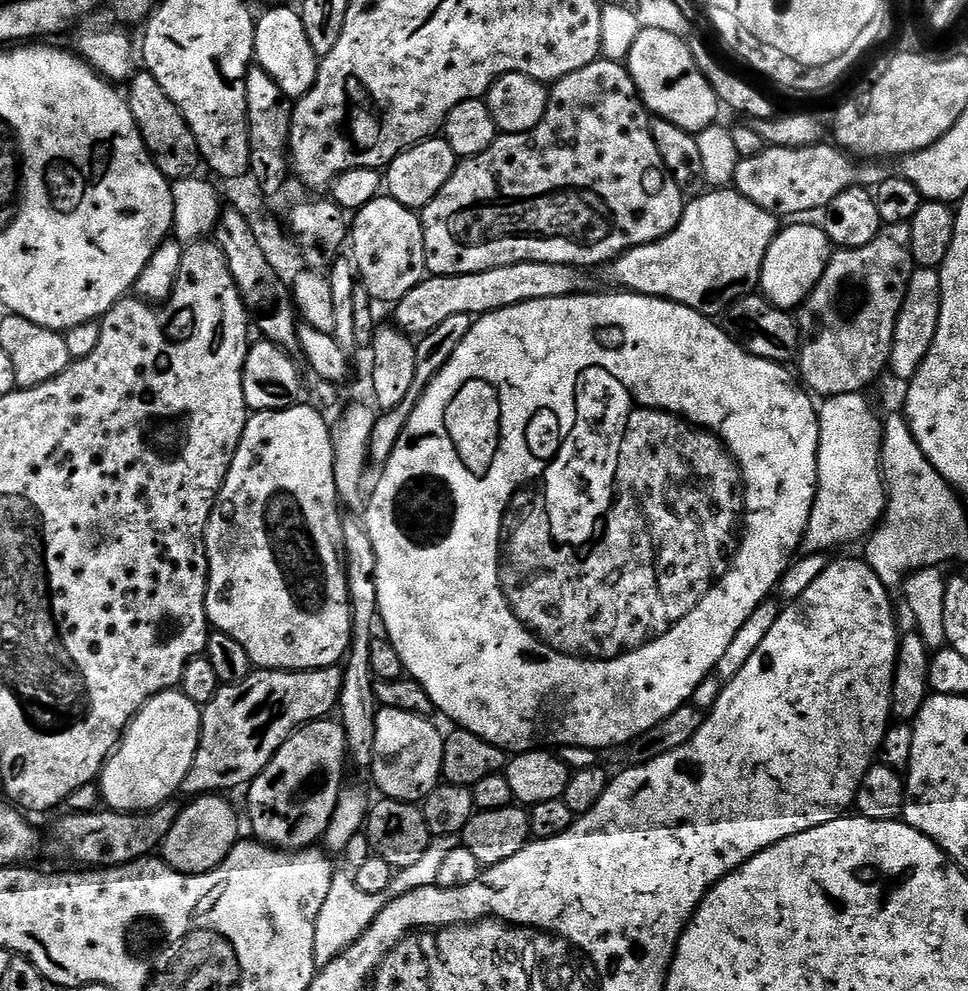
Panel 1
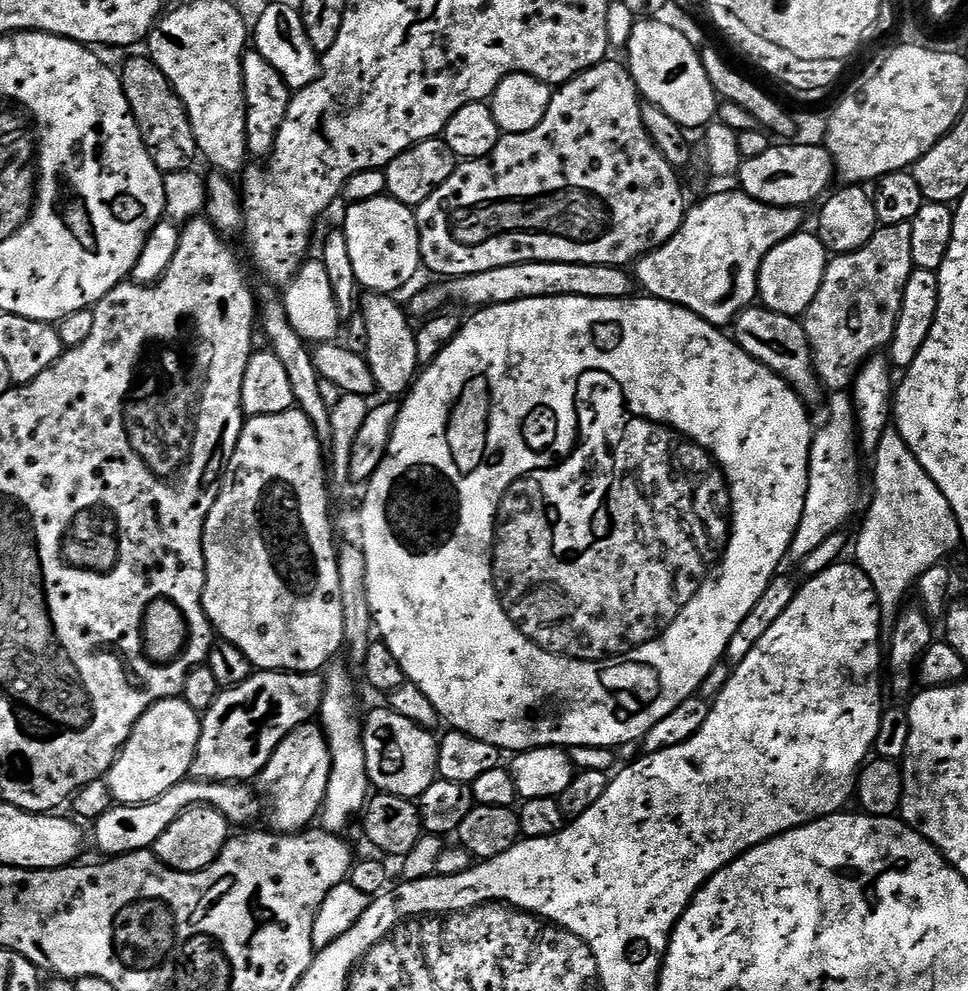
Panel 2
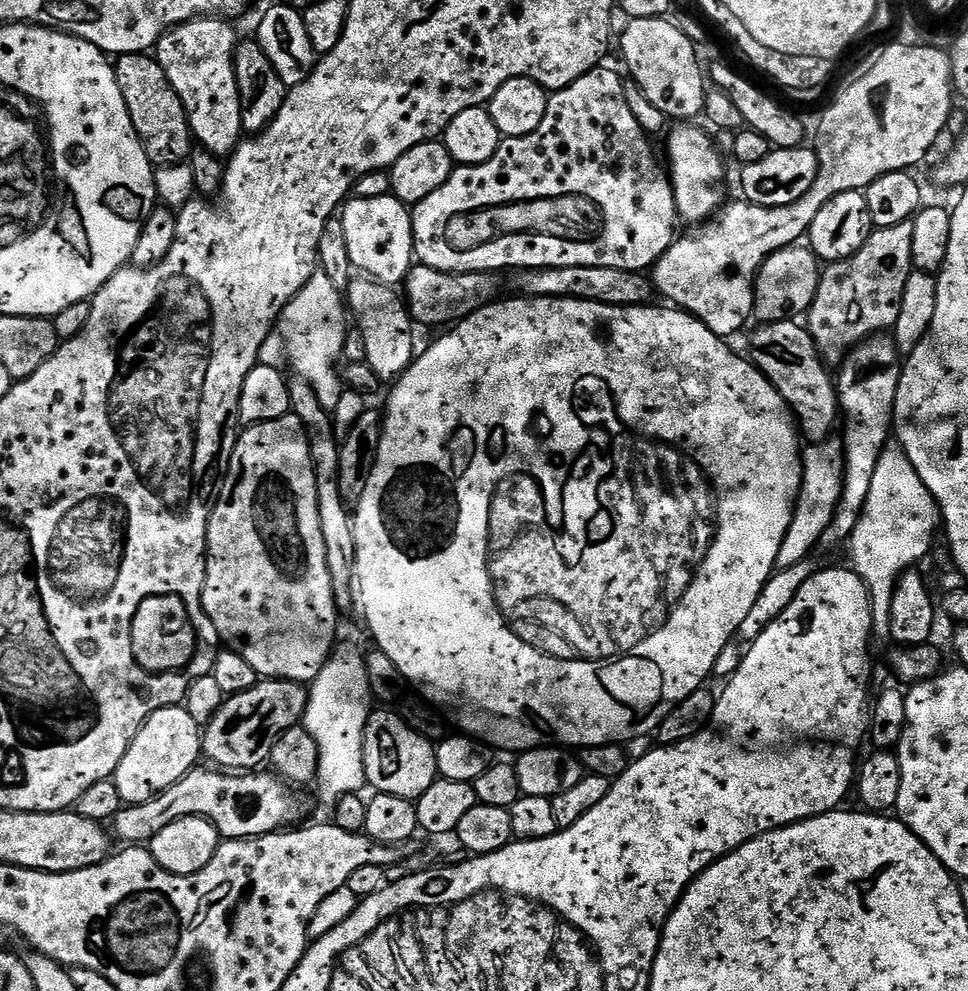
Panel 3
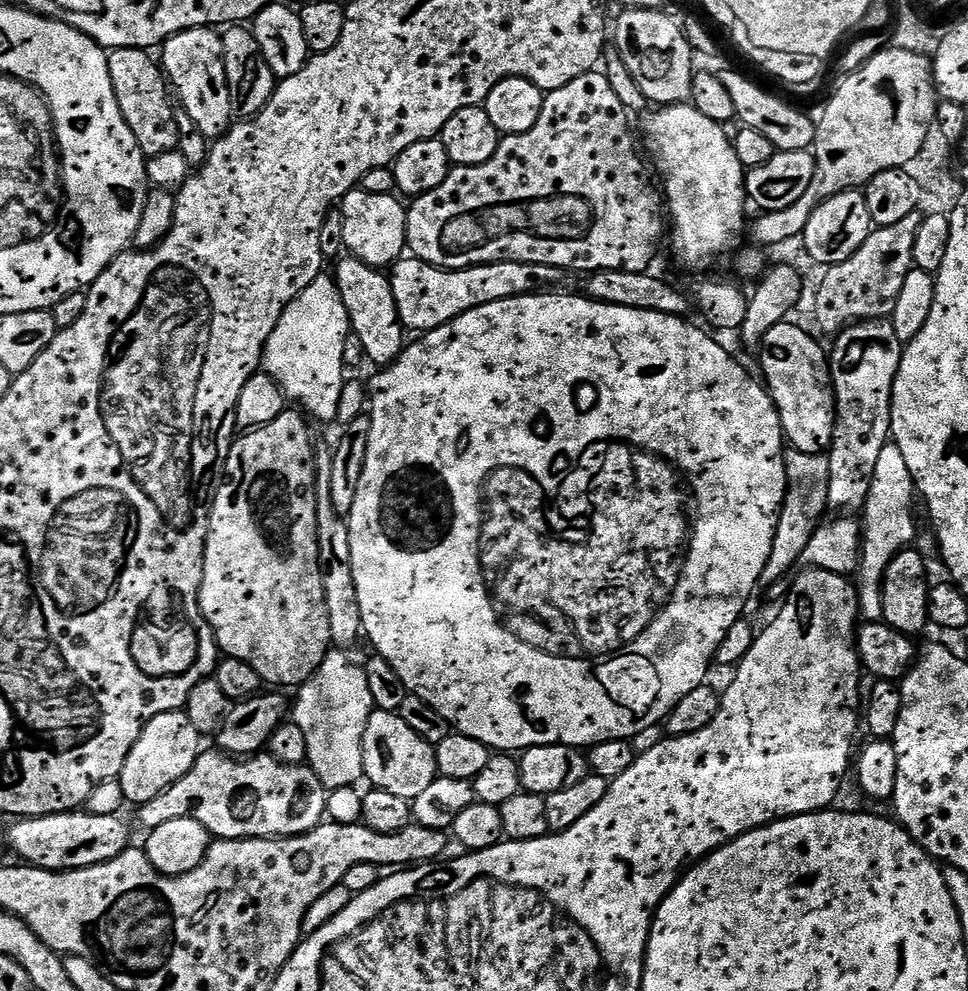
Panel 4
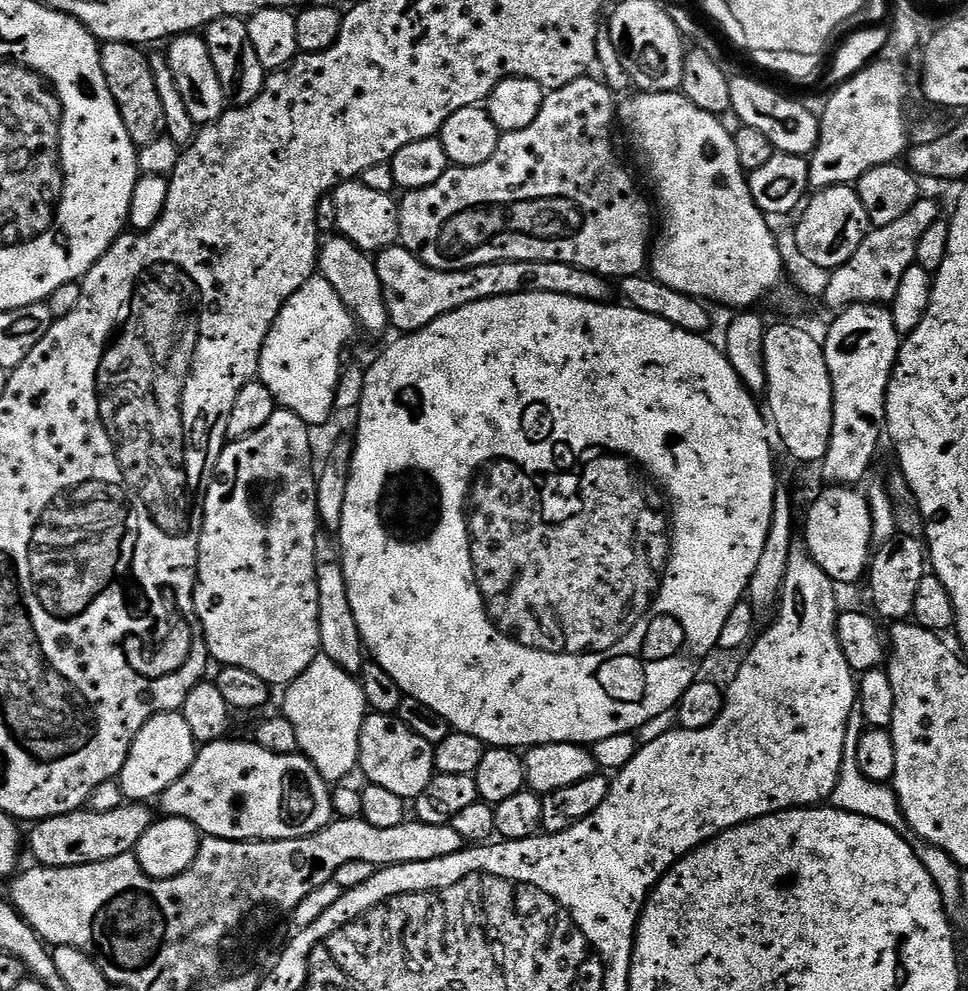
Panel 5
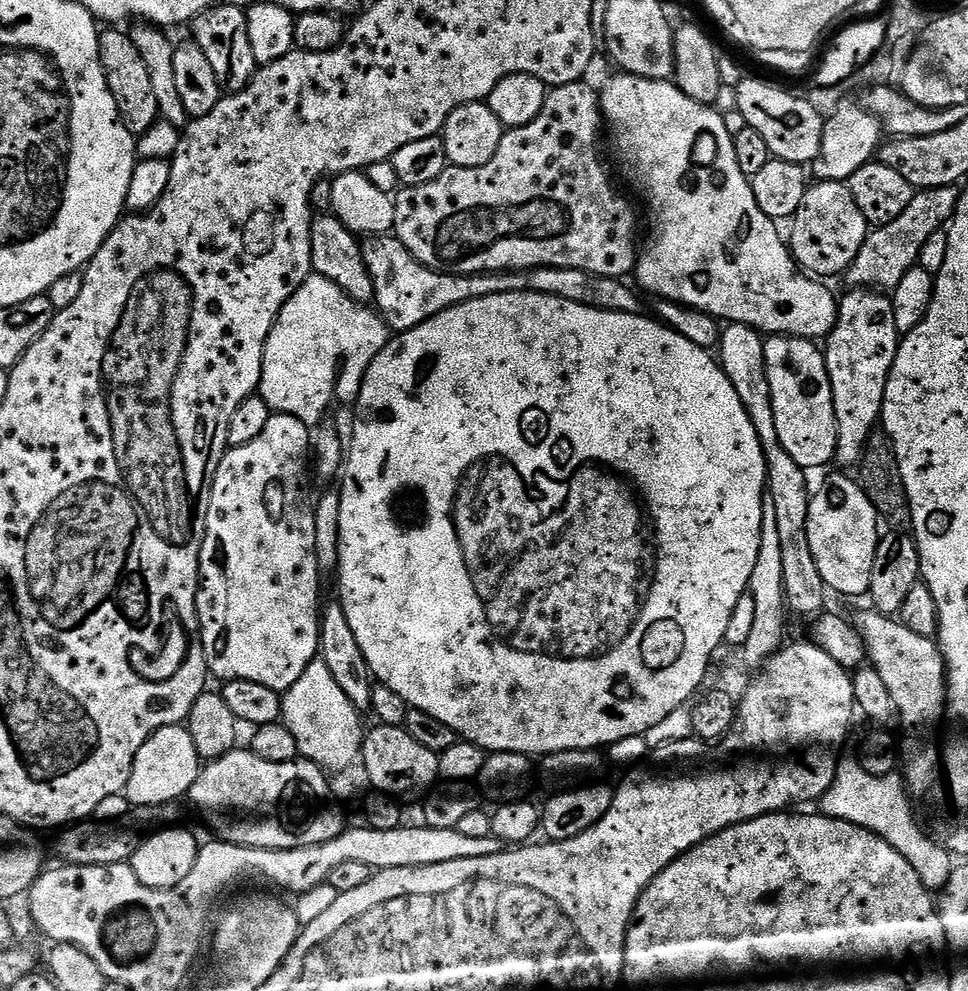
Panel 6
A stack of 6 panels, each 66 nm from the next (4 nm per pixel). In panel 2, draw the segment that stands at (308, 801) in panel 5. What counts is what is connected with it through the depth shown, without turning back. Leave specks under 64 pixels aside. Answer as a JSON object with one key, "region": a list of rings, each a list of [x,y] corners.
{"region":[[[189,778],[178,782],[178,786],[170,786],[170,790],[166,790],[166,794],[162,794],[158,798],[154,798],[145,804],[116,804],[106,814],[102,814],[102,818],[98,818],[94,822],[96,828],[96,848],[100,852],[105,852],[105,857],[125,856],[131,852],[143,852],[151,849],[157,842],[158,838],[162,838],[162,834],[166,834],[166,830],[170,830],[180,815],[187,812],[190,808],[198,808],[207,806],[218,810],[228,819],[229,825],[244,824],[240,826],[248,826],[256,815],[261,815],[262,800],[258,795],[255,787],[249,786],[247,783],[212,783],[209,780],[198,780]]]}

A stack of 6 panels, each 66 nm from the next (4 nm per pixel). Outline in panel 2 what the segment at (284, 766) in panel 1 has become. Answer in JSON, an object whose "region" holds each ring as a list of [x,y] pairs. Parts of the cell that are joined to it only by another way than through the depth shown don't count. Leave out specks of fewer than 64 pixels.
{"region":[[[316,722],[298,725],[277,746],[264,771],[258,776],[258,788],[266,801],[266,816],[268,812],[268,820],[273,824],[269,825],[280,834],[305,831],[311,825],[308,823],[321,814],[330,772],[330,746],[321,725]]]}

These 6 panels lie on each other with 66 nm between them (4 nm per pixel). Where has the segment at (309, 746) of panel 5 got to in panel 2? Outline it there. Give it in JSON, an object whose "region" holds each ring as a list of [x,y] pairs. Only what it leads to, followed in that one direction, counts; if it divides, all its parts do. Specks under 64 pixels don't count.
{"region":[[[331,667],[325,673],[325,693],[318,715],[331,752],[330,782],[327,783],[326,798],[318,822],[323,831],[341,835],[365,809],[372,787],[366,770],[363,725],[357,714],[356,684],[347,667],[336,667]]]}

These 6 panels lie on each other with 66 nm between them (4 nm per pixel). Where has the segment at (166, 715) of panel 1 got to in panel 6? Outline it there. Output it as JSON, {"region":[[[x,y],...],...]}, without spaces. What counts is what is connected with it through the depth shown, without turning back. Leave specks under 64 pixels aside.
{"region":[[[172,724],[169,728],[159,728],[134,758],[126,789],[129,805],[136,808],[152,808],[155,804],[179,801],[179,796],[187,797],[201,767],[200,755],[198,750],[194,750],[194,738],[190,738],[187,727]]]}

